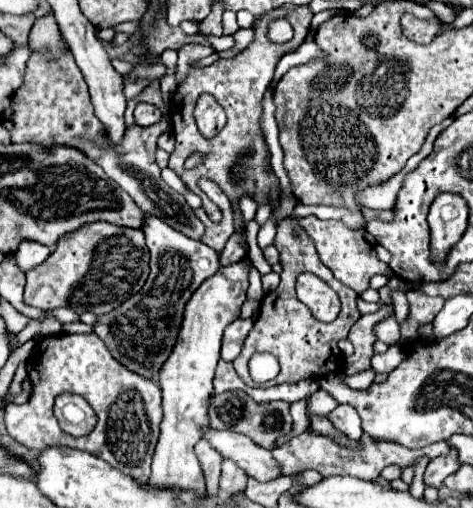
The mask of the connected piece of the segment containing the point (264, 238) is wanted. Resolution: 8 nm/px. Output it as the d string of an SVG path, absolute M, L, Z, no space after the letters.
M270 217L270 219L266 221L266 225L258 231L258 245L260 245L262 249L266 249L268 245L274 243L274 235L276 235L276 221Z

